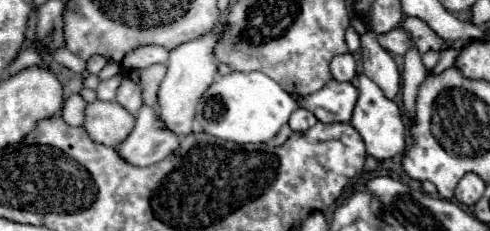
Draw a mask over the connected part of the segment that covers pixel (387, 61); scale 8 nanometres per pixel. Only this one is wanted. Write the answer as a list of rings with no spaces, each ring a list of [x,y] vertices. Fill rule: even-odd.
[[[372,31],[362,35],[362,57],[364,73],[382,89],[388,99],[394,99],[400,91],[400,73],[394,59],[378,45]]]

